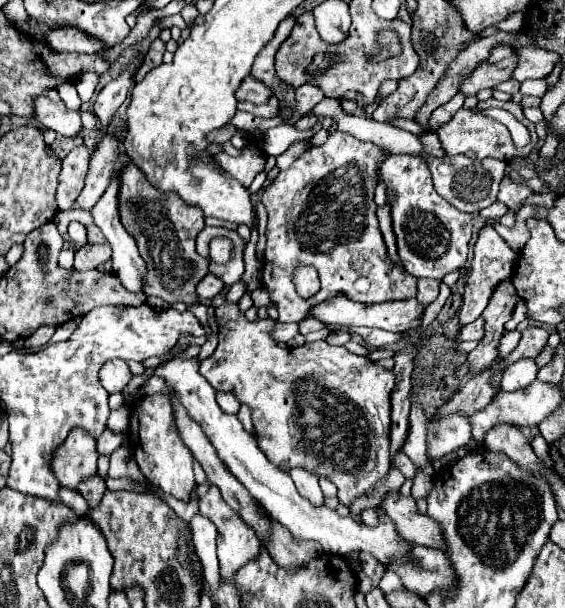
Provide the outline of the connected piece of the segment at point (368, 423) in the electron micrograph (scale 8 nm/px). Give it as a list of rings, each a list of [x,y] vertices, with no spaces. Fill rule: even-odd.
[[[224,303],[220,307],[216,307],[216,327],[218,327],[218,347],[216,351],[206,357],[200,363],[200,373],[208,379],[208,383],[214,387],[214,391],[232,391],[240,403],[250,405],[252,409],[252,419],[254,419],[254,429],[256,429],[256,439],[260,449],[266,453],[266,457],[280,469],[288,471],[290,467],[304,467],[310,469],[310,473],[316,473],[322,469],[322,477],[328,475],[328,479],[336,485],[336,487],[346,487],[346,491],[338,491],[338,499],[344,505],[350,505],[356,497],[366,495],[374,489],[376,481],[386,477],[388,469],[390,469],[390,393],[394,389],[394,373],[390,369],[382,369],[380,365],[376,365],[374,361],[360,357],[360,355],[352,355],[348,353],[344,347],[334,347],[328,345],[326,341],[314,341],[314,343],[304,343],[302,347],[288,347],[282,349],[278,347],[278,343],[274,343],[274,339],[270,337],[270,329],[274,327],[272,319],[264,319],[264,321],[248,321],[244,317],[244,313],[238,309],[236,303]],[[290,423],[292,423],[292,435],[298,435],[298,443],[296,443],[296,451],[292,449],[292,435],[290,435]]]

